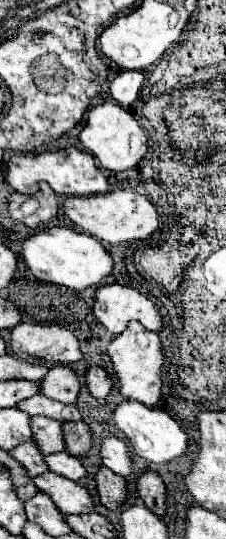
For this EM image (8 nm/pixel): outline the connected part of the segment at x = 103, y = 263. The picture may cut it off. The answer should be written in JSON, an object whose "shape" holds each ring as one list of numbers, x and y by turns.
{"shape":[[70,227,40,229,38,233,22,239,20,245,22,245,22,257,28,271,36,279,46,283,56,283,56,285,64,285,68,289,80,291,80,289,104,283,106,277,112,273,114,263,110,253,102,247,102,243]]}

